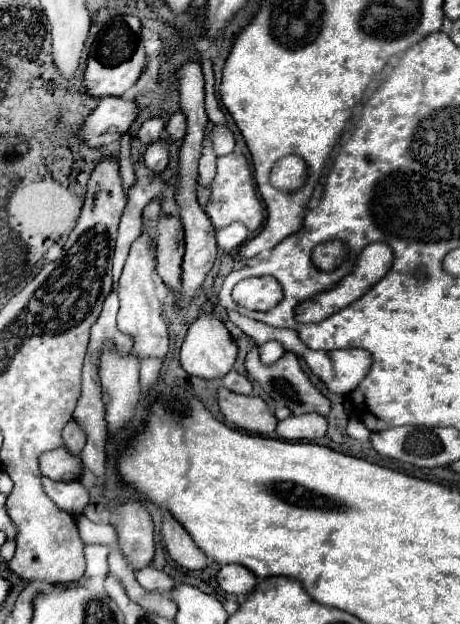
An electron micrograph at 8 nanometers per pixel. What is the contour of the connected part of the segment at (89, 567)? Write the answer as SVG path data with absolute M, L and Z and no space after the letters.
M90 544L84 548L86 554L86 576L88 578L106 578L108 574L108 548L100 544Z

